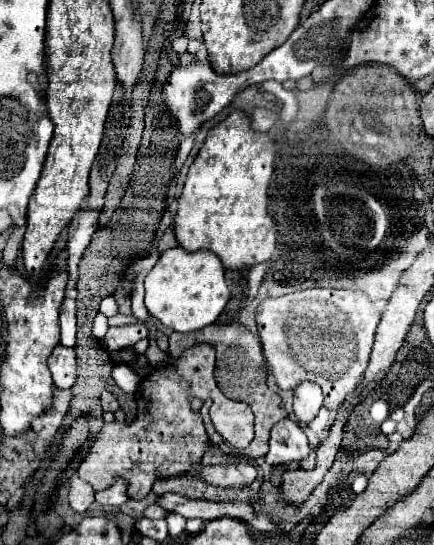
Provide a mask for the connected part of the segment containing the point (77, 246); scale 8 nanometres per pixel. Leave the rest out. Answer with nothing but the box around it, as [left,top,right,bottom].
[67,210,99,290]

